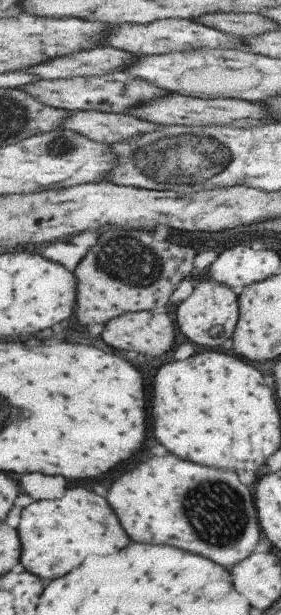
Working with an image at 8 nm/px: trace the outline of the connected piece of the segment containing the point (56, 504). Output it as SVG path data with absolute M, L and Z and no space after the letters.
M70 488L58 500L40 500L21 512L21 523L17 528L24 536L24 570L52 580L78 568L90 554L114 554L130 544L128 534L118 522L108 500L94 494L90 488Z

